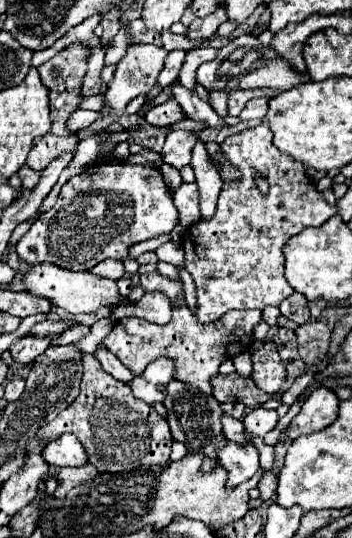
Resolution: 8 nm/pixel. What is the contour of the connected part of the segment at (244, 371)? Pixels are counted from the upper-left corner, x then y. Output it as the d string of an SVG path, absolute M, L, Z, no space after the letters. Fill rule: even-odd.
M243 351L241 355L237 355L235 359L233 359L233 365L235 365L235 371L239 373L239 375L251 375L251 355L249 355L249 351Z

